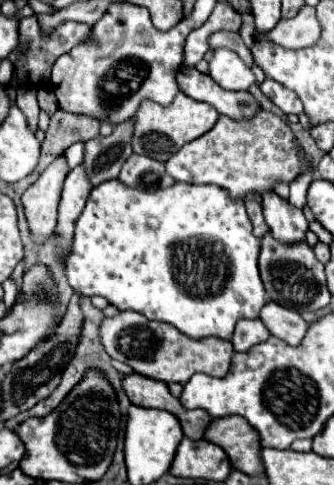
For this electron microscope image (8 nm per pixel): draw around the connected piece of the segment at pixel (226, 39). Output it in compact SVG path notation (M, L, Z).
M219 31L219 33L213 33L211 35L211 47L213 49L219 49L219 47L227 47L227 49L231 49L249 67L253 65L253 57L251 57L251 51L247 49L247 46L243 42L242 38L239 37L239 33L229 33L229 31Z

